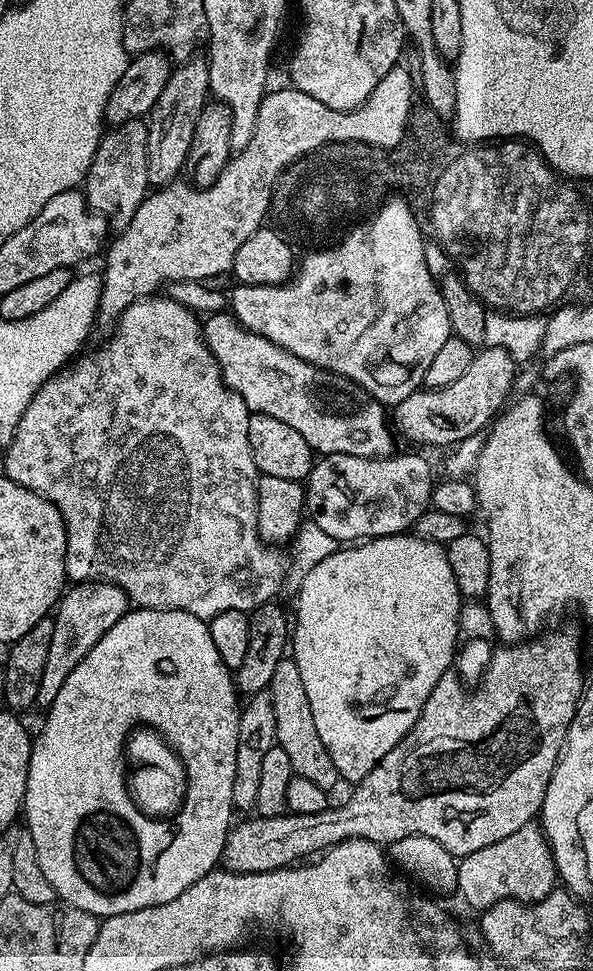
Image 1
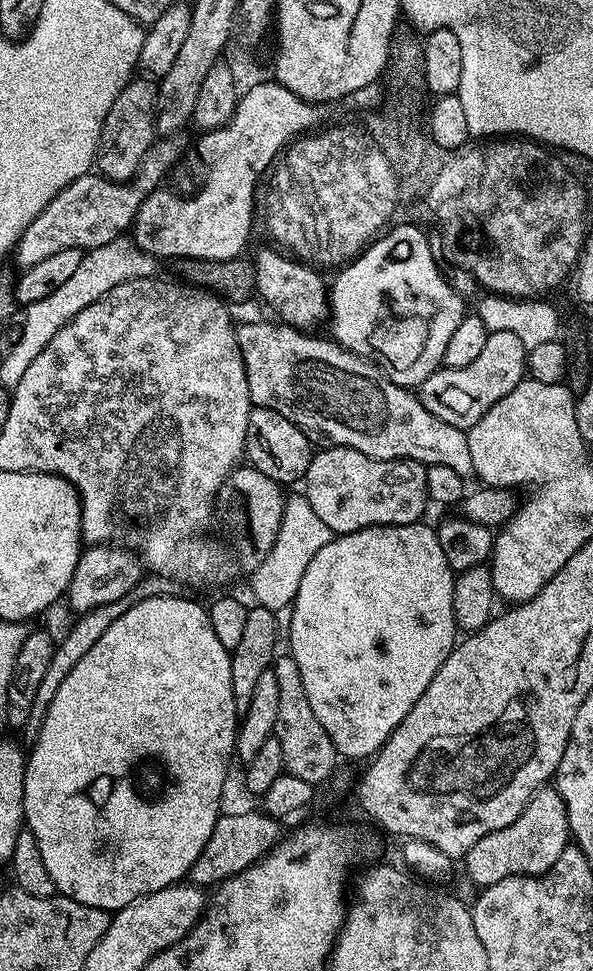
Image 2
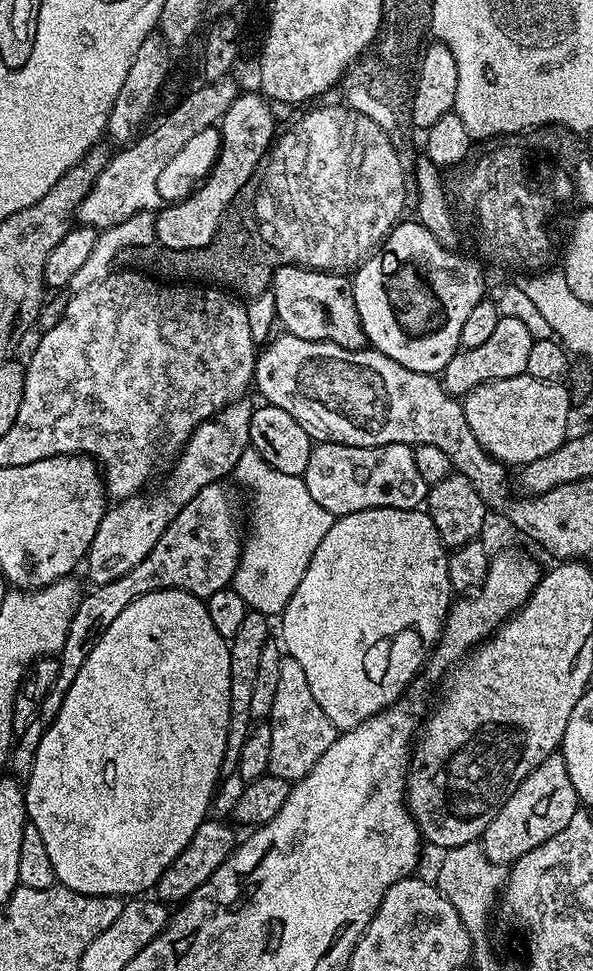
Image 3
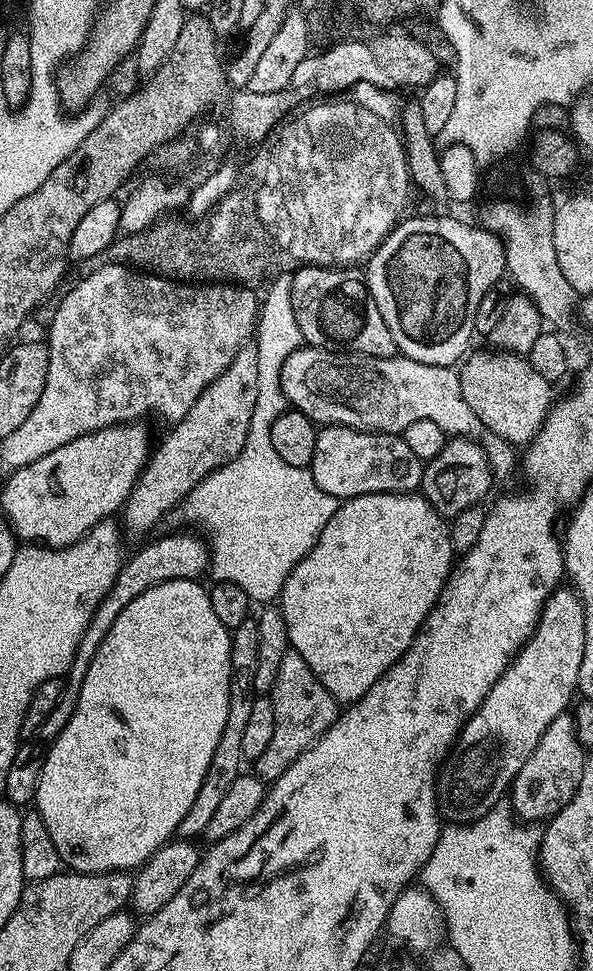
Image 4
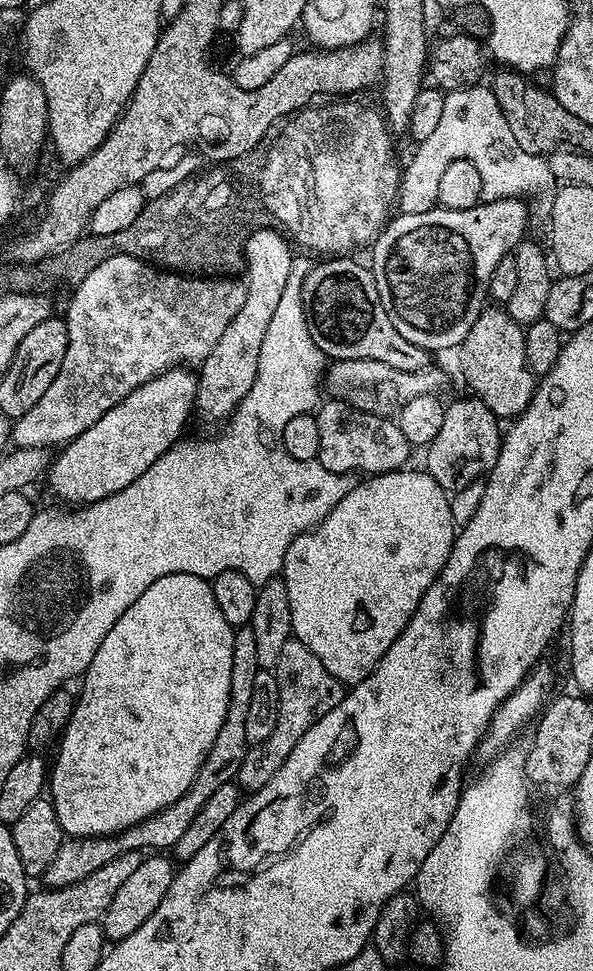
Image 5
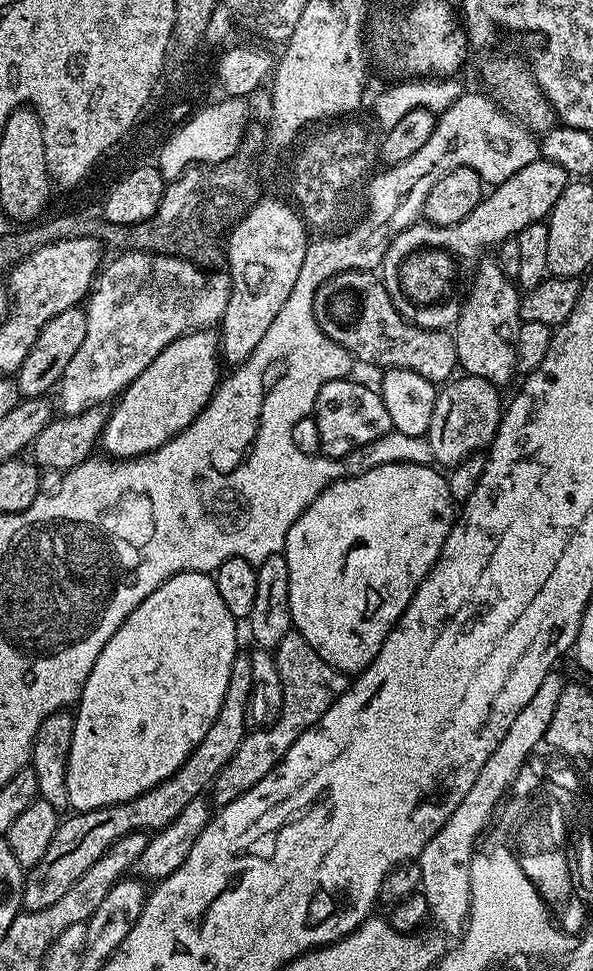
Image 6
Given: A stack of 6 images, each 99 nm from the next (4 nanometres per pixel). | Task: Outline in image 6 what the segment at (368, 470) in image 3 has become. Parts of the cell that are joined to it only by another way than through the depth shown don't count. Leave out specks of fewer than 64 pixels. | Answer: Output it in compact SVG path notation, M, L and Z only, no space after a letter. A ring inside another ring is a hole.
M353 378L331 380L318 390L314 419L318 426L320 452L328 458L339 458L350 454L363 444L374 442L379 436L393 431L390 414L386 414L386 406L382 402L379 391L375 387L367 388Z

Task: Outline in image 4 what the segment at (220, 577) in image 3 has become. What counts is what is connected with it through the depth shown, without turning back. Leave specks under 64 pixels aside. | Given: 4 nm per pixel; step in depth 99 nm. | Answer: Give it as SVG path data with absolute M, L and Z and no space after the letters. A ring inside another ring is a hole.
M195 531L192 532L172 532L169 536L160 536L157 540L150 541L145 548L138 549L133 556L131 553L121 563L120 573L114 586L110 586L110 590L94 610L90 624L86 626L86 630L78 642L72 665L66 673L62 701L76 701L82 686L82 678L86 678L86 670L90 666L94 654L98 654L98 646L102 646L102 638L106 638L106 634L110 630L110 626L114 626L118 614L122 614L122 610L126 606L130 606L130 602L134 598L138 598L146 589L158 586L162 582L200 580L203 577L203 572L209 571L210 549L208 541L203 535L197 534ZM195 534L200 536L195 536Z

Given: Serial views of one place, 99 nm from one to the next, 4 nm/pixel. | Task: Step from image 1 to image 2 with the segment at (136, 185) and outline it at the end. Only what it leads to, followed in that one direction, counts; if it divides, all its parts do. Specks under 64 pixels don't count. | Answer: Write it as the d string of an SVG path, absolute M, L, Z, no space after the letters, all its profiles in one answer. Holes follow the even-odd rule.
M133 78L114 98L114 106L110 106L110 114L106 114L106 122L102 122L102 134L96 147L94 168L99 175L117 182L131 181L140 168L144 155L148 153L157 139L156 130L156 90L157 81L152 78Z

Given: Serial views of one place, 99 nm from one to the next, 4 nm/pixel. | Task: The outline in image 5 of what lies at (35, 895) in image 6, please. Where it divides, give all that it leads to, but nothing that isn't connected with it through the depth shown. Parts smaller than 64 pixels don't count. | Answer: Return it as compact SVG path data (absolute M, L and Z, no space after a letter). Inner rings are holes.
M251 626L237 627L234 631L234 658L230 666L230 702L226 710L226 722L222 722L222 730L218 730L218 738L214 738L214 746L210 746L190 790L186 790L186 794L182 794L178 802L170 802L170 806L166 806L149 820L143 820L133 828L117 832L114 836L65 839L58 854L54 854L54 862L50 862L50 866L46 866L44 871L42 880L43 883L46 882L48 888L65 888L74 882L82 882L82 878L94 874L94 870L106 866L124 852L143 853L145 850L175 849L178 838L182 838L182 834L186 834L186 829L190 827L190 822L198 818L198 810L206 806L210 794L214 794L218 786L226 786L235 781L238 770L242 766L242 758L250 747L246 738L246 714L250 710L252 677L259 671L261 666L254 642L254 630Z

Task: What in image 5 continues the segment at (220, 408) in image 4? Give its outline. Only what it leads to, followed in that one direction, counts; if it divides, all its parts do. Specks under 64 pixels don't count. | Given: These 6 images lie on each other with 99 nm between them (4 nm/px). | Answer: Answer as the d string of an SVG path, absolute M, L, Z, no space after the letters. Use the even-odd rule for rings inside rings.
M264 227L249 231L247 240L244 241L243 271L248 272L248 280L244 284L246 302L242 302L242 310L234 314L234 322L226 326L226 334L218 338L211 354L198 366L194 412L208 424L219 425L227 421L242 402L242 398L250 394L254 386L254 374L258 374L258 354L262 354L262 338L266 338L270 317L282 299L282 290L286 290L286 278L290 278L290 266L294 259L293 245L275 227Z

